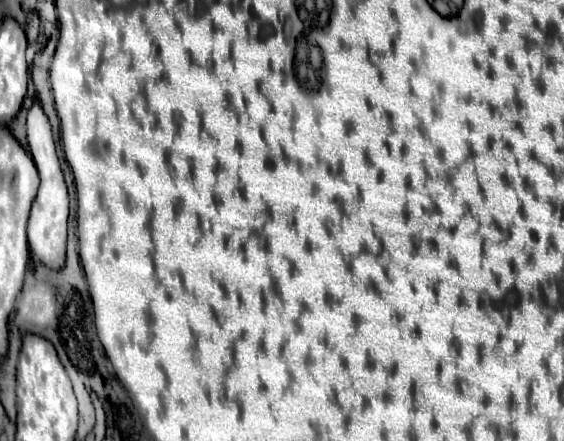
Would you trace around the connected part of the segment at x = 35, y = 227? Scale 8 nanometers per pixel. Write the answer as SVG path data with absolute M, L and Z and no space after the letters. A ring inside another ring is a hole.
M36 101L32 109L28 111L28 145L32 159L40 173L40 189L34 199L30 219L28 219L28 245L32 251L34 261L50 267L50 269L62 269L66 261L66 223L68 223L68 189L62 177L60 161L56 157L56 147L52 139L52 129L48 123L48 117L44 115L40 103Z

